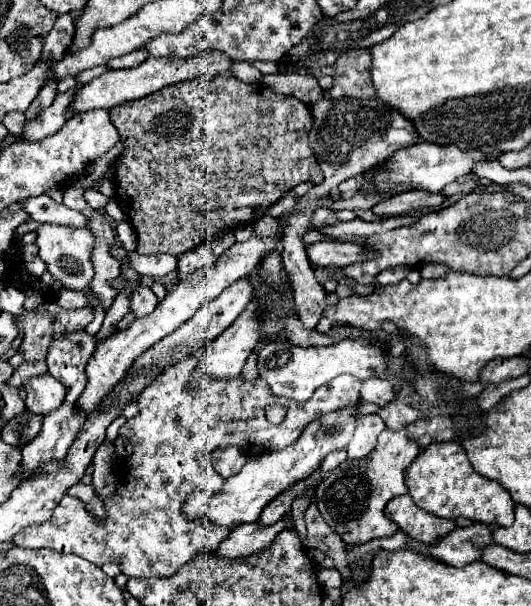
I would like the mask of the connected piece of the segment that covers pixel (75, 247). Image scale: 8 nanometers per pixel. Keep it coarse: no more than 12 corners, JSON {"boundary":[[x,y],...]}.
{"boundary":[[37,229],[39,257],[65,289],[91,287],[95,237]]}

